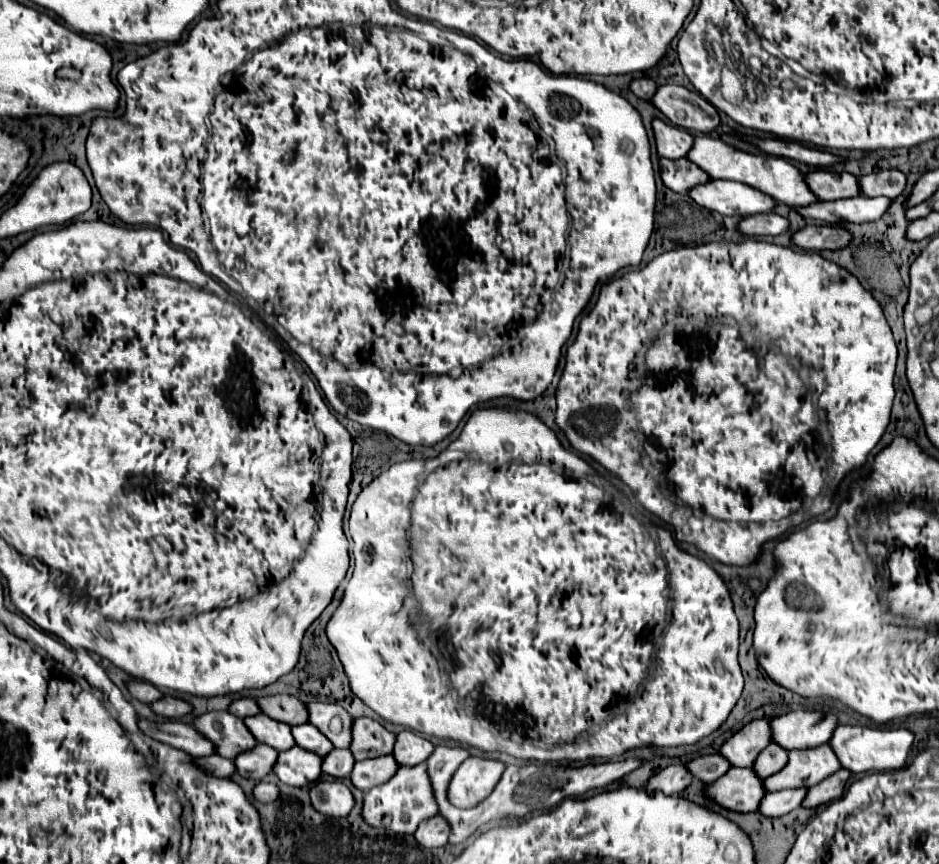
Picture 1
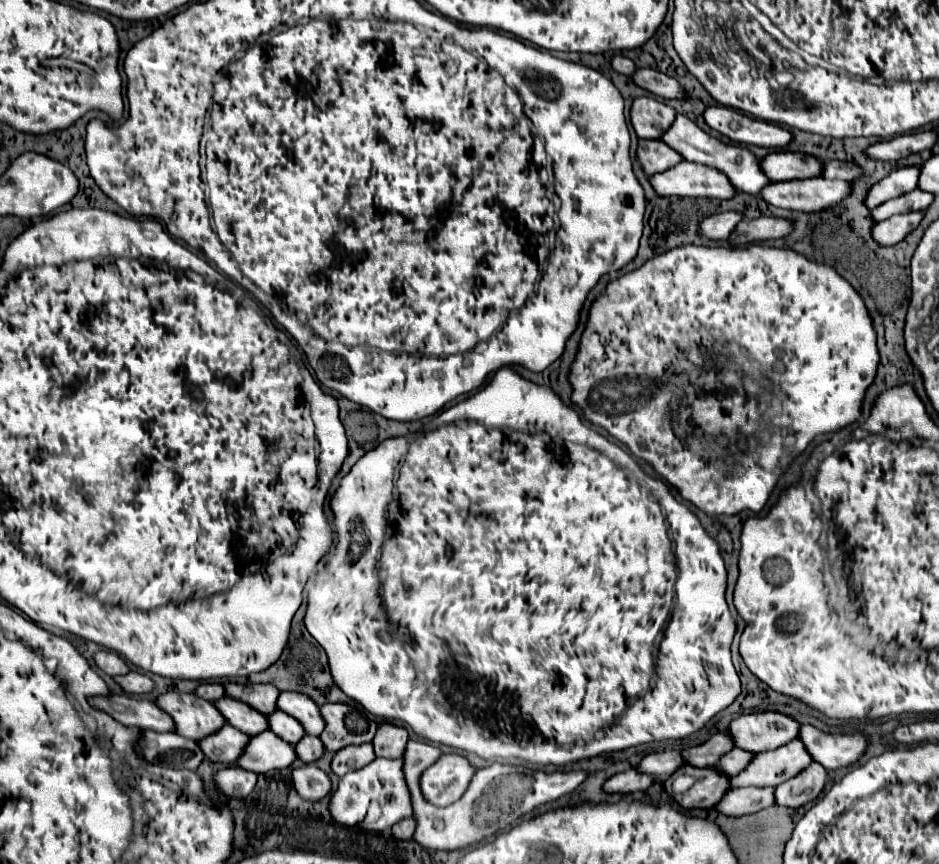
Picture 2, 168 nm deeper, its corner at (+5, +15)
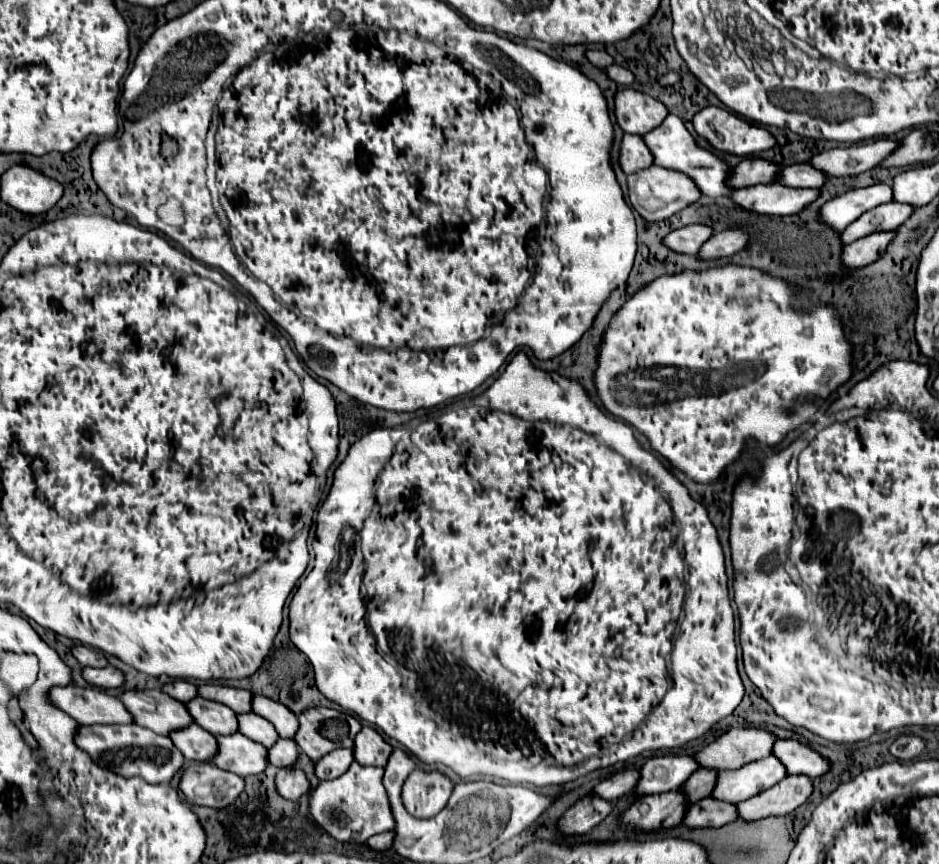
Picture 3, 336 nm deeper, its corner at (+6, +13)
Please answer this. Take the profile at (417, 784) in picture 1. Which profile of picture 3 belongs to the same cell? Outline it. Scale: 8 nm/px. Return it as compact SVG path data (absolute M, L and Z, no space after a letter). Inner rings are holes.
M352 764L340 778L322 780L310 792L310 814L318 826L326 830L334 840L340 842L366 842L370 836L388 832L394 828L394 818L382 786L384 768Z

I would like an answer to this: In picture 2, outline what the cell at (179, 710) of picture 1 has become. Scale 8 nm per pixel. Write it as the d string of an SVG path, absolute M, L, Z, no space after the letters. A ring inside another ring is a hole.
M129 672L125 676L115 676L115 682L119 682L127 694L149 694L153 692L153 686L155 686L155 682L141 672Z

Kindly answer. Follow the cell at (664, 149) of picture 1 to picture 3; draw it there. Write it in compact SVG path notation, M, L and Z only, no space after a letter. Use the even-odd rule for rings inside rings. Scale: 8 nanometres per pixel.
M624 88L614 94L614 116L624 132L642 136L660 126L668 116L668 110L652 96L634 88Z

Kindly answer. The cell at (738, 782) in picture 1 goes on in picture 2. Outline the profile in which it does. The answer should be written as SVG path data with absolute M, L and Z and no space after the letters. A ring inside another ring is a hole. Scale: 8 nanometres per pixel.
M683 766L679 768L667 782L665 782L665 790L675 798L677 804L681 804L683 808L713 808L721 802L721 796L725 796L725 792L731 790L729 784L729 776L725 776L725 772L717 772L717 768L693 768L693 766ZM677 774L691 774L697 778L697 782L683 794L673 794L671 792L671 780Z

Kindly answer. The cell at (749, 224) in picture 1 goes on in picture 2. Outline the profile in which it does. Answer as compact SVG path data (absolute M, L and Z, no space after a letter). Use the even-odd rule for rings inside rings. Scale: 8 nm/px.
M719 212L719 214L713 214L709 218L705 218L701 224L699 224L699 232L711 240L725 240L733 228L737 228L737 224L743 220L741 212Z

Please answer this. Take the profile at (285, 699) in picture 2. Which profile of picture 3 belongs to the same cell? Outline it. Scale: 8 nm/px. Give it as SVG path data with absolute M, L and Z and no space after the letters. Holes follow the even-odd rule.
M252 696L252 712L272 722L280 738L294 738L298 730L298 718L284 704L266 696Z

